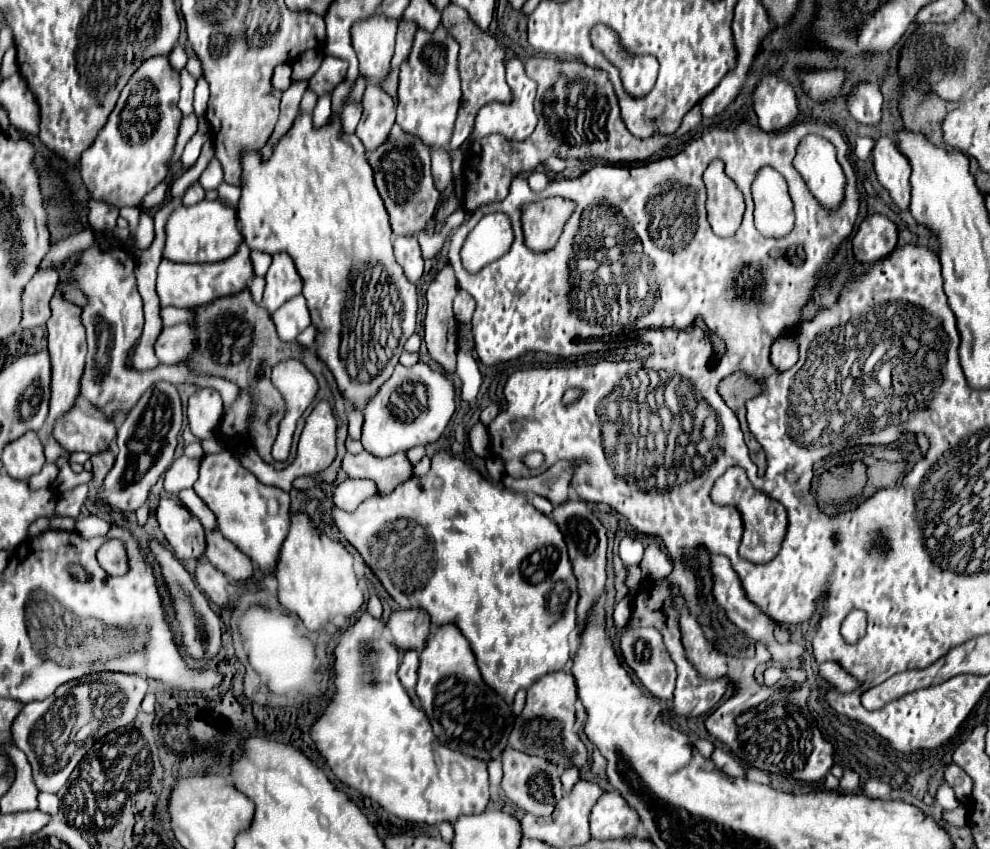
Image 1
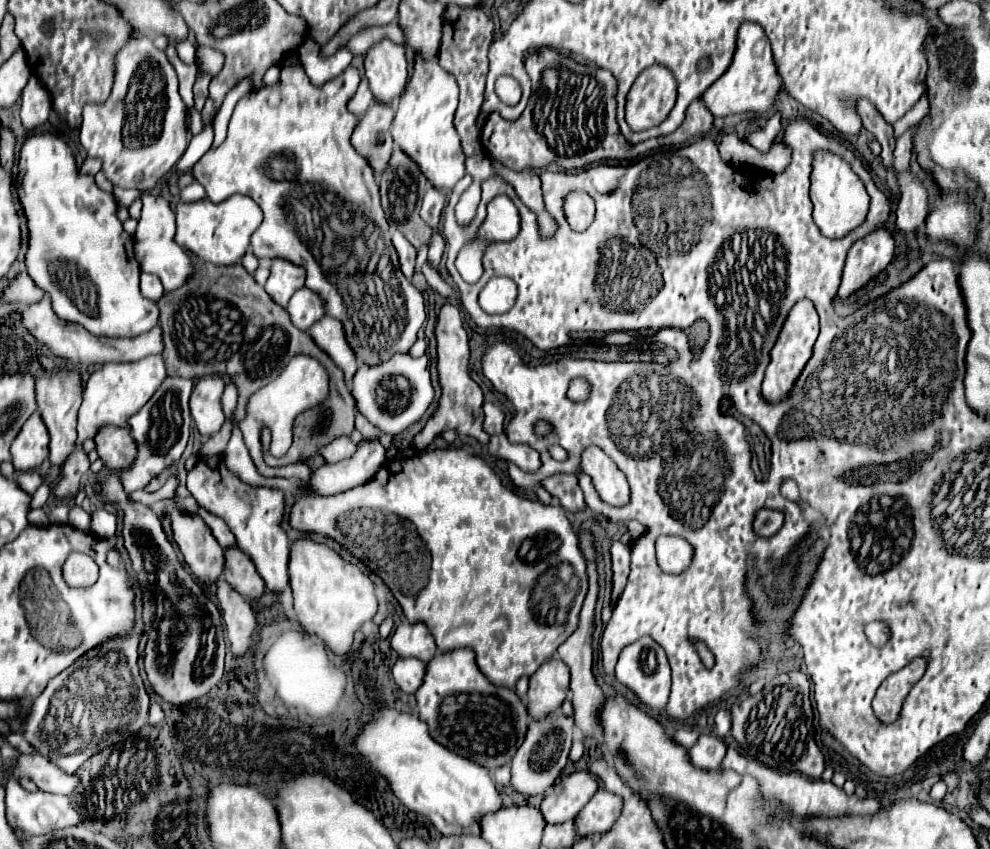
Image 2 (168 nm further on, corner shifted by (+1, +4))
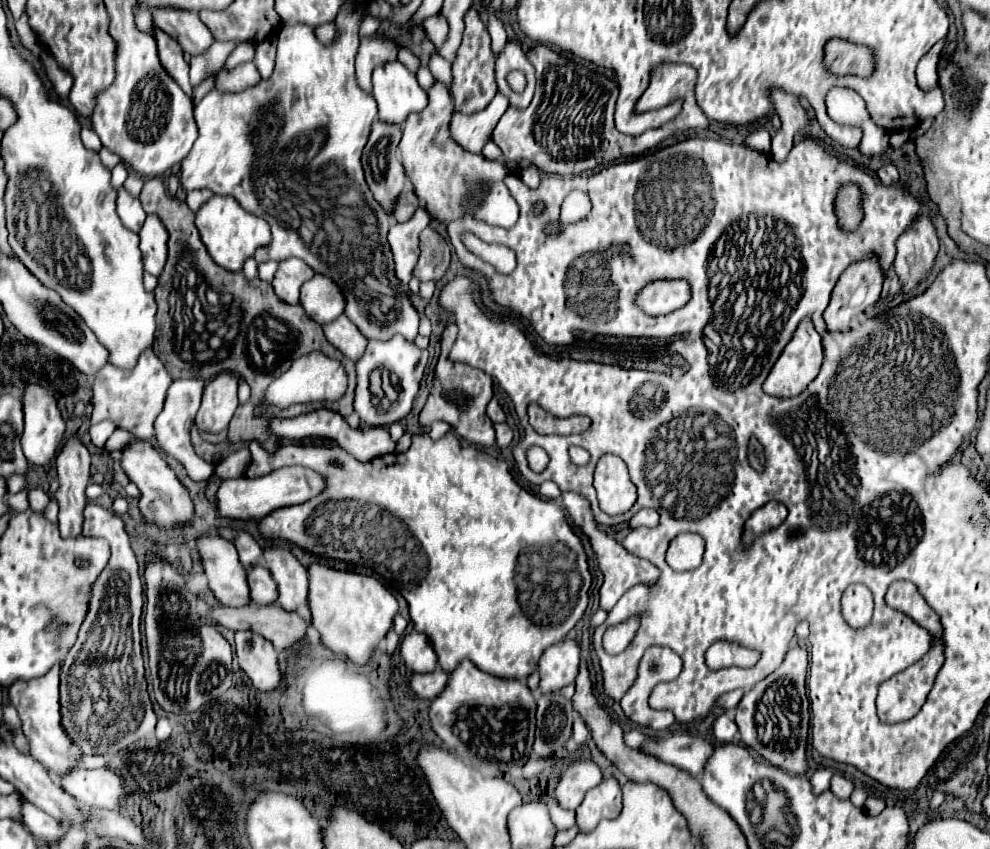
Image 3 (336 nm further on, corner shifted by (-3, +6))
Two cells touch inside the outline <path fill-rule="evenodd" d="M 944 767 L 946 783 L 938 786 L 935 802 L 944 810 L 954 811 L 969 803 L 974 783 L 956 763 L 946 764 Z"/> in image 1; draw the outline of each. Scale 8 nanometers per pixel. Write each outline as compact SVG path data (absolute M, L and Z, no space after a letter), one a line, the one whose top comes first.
M954 762L946 764L944 767L946 784L953 788L953 792L956 793L956 797L960 799L960 802L964 804L969 803L974 786L971 777Z
M941 784L937 788L937 795L935 796L935 802L939 803L944 810L954 811L964 803L960 802L960 799L956 797L956 793L953 792L953 788L949 787L949 784Z

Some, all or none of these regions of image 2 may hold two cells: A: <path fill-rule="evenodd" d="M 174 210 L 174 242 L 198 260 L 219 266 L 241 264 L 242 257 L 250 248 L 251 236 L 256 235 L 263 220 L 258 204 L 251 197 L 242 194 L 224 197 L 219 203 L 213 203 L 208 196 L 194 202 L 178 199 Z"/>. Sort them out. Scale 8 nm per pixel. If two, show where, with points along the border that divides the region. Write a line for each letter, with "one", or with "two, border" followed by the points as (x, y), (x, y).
A: one

